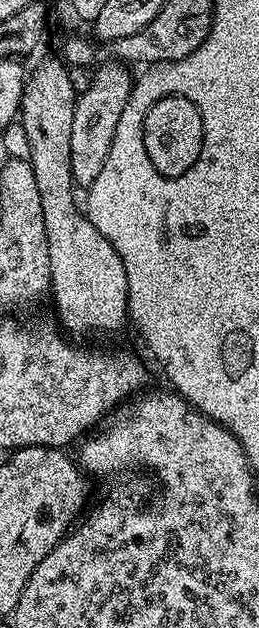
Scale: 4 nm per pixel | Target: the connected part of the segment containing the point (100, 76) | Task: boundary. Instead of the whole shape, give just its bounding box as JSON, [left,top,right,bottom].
[72,62,133,189]

